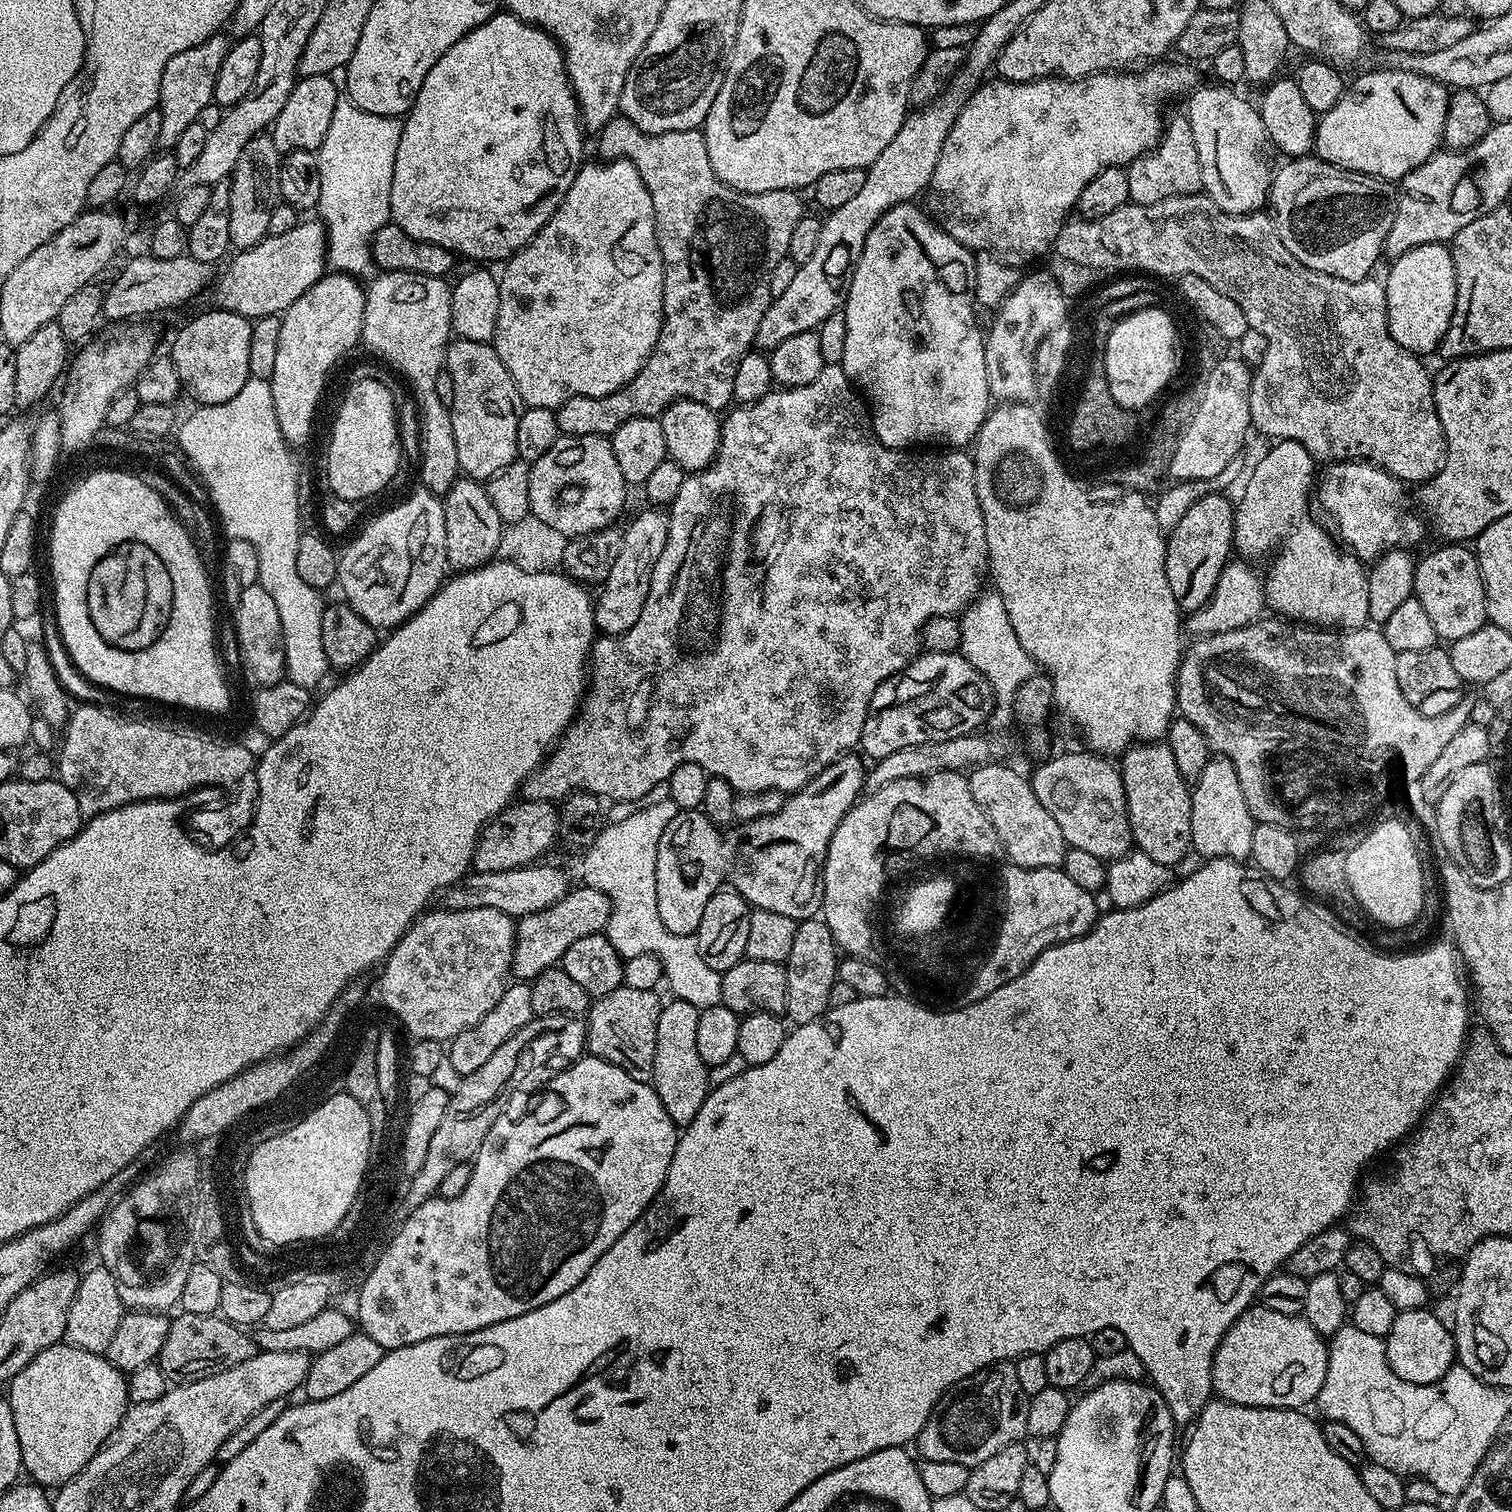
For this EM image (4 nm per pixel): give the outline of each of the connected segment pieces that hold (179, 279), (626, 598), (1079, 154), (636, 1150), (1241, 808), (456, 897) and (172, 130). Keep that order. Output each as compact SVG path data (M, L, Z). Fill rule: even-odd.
M151 254L136 256L116 276L112 285L107 285L104 294L103 319L108 322L132 322L137 318L152 318L155 312L167 308L180 308L188 304L204 287L214 280L213 265L198 262L187 254L178 258L154 258Z
M648 510L640 512L628 528L622 531L622 546L618 549L618 558L614 558L614 566L610 566L610 574L599 589L600 600L595 601L596 627L605 636L621 636L638 622L638 614L642 614L642 606L646 606L646 594L650 594L650 578L654 574L654 566L662 555L662 546L666 546L668 518L663 511Z
M1152 62L1139 70L1095 72L1093 76L1084 76L1080 80L1046 76L1043 80L1031 80L1025 84L1016 84L1012 80L999 78L992 78L993 80L989 79L987 82L981 83L980 87L969 96L963 110L958 114L958 118L954 122L952 129L949 130L946 142L942 146L942 154L938 158L938 166L934 166L930 192L933 192L940 200L933 202L931 211L934 213L934 219L938 227L946 234L950 234L950 238L954 238L962 246L971 248L973 253L988 251L992 257L997 258L1000 262L1019 270L1024 268L1023 264L1032 264L1039 256L1044 256L1047 252L1051 253L1058 234L1064 228L1070 213L1075 209L1082 190L1086 190L1086 185L1090 182L1090 178L1094 178L1107 168L1124 168L1131 164L1133 160L1139 158L1139 156L1144 156L1146 153L1151 152L1160 142L1162 131L1160 107L1167 100L1172 100L1175 96L1180 95L1183 97L1197 87L1196 72L1192 69L1195 67L1189 66L1184 62L1179 62L1180 64L1164 63Z
M585 1054L567 1065L565 1072L553 1078L552 1084L556 1092L548 1092L532 1108L532 1116L524 1116L511 1124L508 1118L501 1118L490 1126L490 1134L482 1142L471 1161L472 1173L470 1182L466 1182L466 1190L458 1194L458 1198L444 1199L437 1194L431 1200L422 1202L422 1206L411 1209L408 1217L403 1217L396 1233L389 1239L386 1250L381 1252L378 1262L367 1269L368 1277L360 1288L360 1297L356 1300L355 1319L359 1331L366 1333L378 1346L385 1350L414 1346L414 1342L426 1342L426 1338L442 1338L443 1336L461 1336L474 1330L482 1330L486 1326L494 1326L498 1322L506 1322L510 1318L518 1318L530 1310L538 1310L538 1306L546 1306L554 1302L554 1298L562 1298L586 1274L590 1274L590 1266L638 1222L638 1218L650 1206L650 1202L659 1194L660 1187L666 1182L666 1174L670 1170L670 1162L674 1158L678 1126L666 1114L666 1106L662 1106L662 1098L652 1089L651 1083L630 1078L626 1070L606 1062L602 1058Z
M1217 755L1206 762L1206 770L1190 788L1192 809L1190 810L1190 830L1192 848L1200 858L1231 858L1244 862L1252 855L1250 838L1254 821L1246 806L1244 797L1246 785L1238 782L1238 773L1225 756Z
M548 862L528 864L524 868L514 870L490 870L489 872L469 871L458 884L444 889L442 904L445 908L466 910L467 908L489 908L502 910L502 914L513 918L529 916L538 910L546 910L554 906L570 891L568 876L560 868Z
M217 34L206 38L206 42L190 50L182 50L182 54L174 54L174 58L166 62L166 70L162 70L162 86L158 101L160 113L158 144L161 149L172 150L186 128L196 122L198 114L205 109L207 104L213 103L216 75L222 66L222 58L226 58L230 47L229 37L225 36Z

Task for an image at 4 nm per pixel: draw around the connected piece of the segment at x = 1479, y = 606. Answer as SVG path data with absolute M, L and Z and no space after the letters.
M1444 542L1439 546L1429 556L1416 560L1412 591L1415 600L1422 602L1437 637L1451 642L1474 634L1474 630L1484 625L1488 620L1488 599L1475 551L1460 542Z

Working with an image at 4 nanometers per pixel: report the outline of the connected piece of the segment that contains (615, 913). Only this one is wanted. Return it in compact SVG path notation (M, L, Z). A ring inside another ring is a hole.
M673 800L654 801L637 807L628 818L601 827L596 841L583 853L580 876L583 887L593 888L612 901L612 913L608 919L608 941L621 958L646 954L657 956L664 967L664 980L671 995L685 1000L695 1008L709 1008L720 1003L721 973L710 970L696 949L696 941L690 936L670 934L658 918L658 894L656 893L656 863L658 842L666 826L677 814Z

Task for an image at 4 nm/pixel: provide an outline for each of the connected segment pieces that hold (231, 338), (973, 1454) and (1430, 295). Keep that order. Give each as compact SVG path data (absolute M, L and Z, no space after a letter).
M211 310L200 312L172 344L170 355L174 370L178 370L180 387L196 399L197 405L230 402L250 379L250 334L253 321L237 312Z
M1001 1362L984 1368L945 1392L926 1426L917 1434L914 1448L930 1462L962 1462L962 1466L971 1470L1004 1447L1021 1443L1028 1436L1028 1397L1018 1382L1015 1363Z
M1423 244L1391 261L1388 277L1383 277L1388 311L1388 329L1407 352L1435 353L1450 326L1456 305L1456 275L1452 253L1444 244Z

